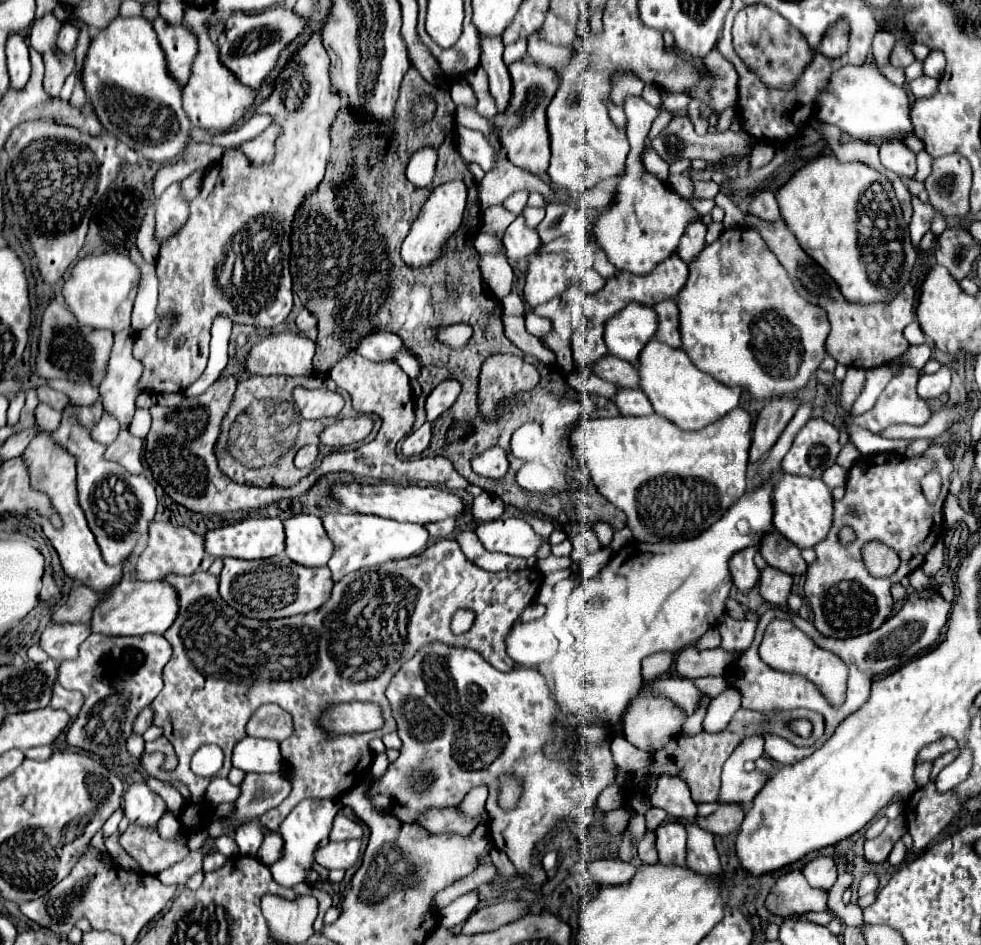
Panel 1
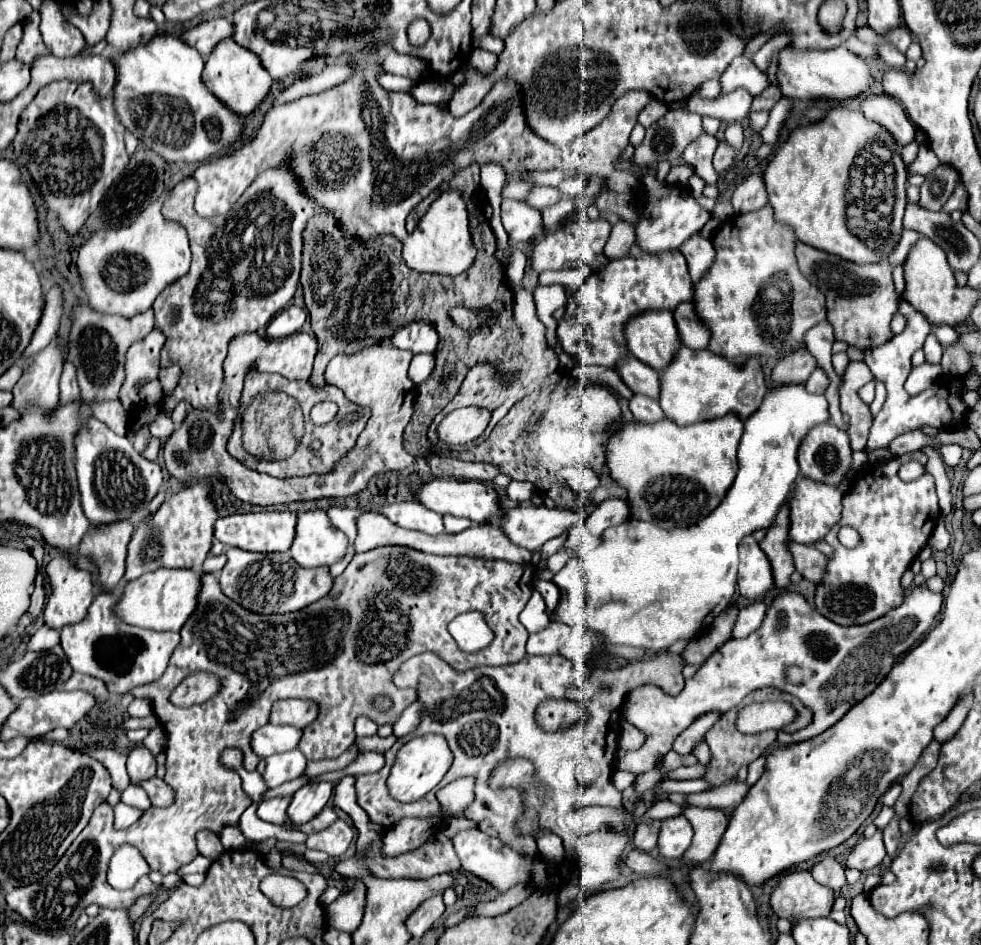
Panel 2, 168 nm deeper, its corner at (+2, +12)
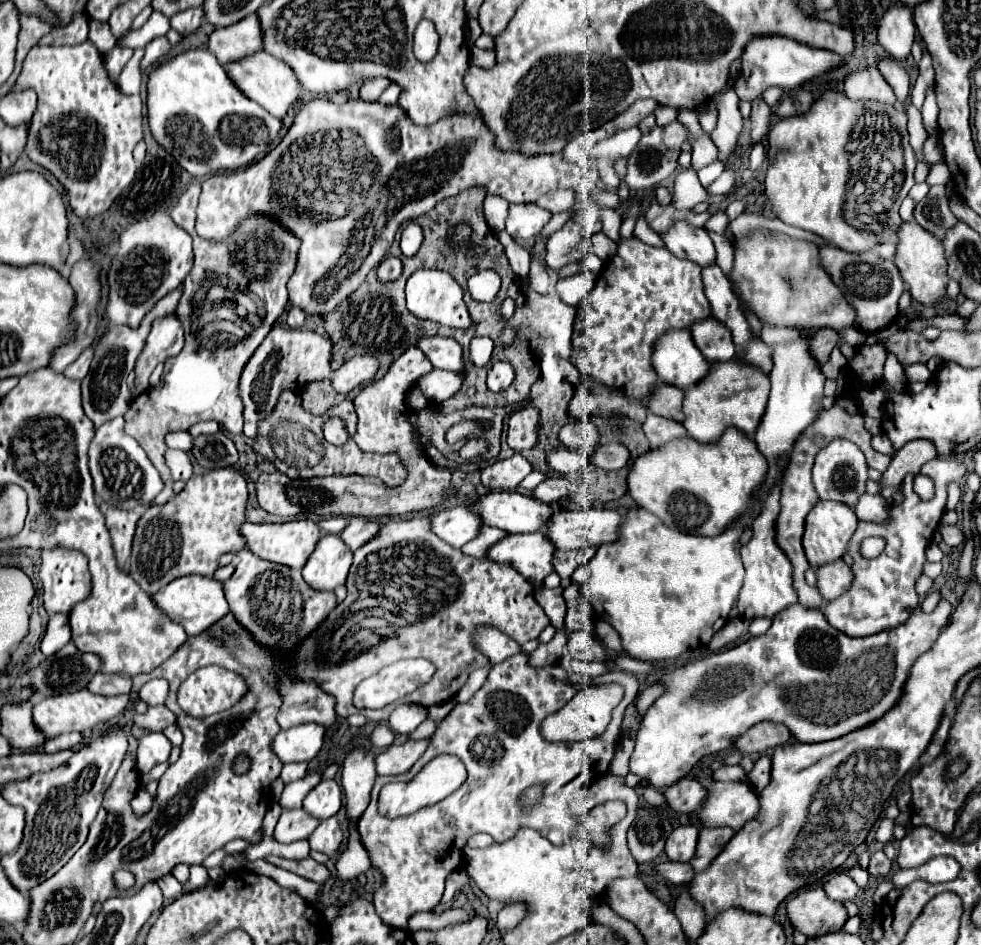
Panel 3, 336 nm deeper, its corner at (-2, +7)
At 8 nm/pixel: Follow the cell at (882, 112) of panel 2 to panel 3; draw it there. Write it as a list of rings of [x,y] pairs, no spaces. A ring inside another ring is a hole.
[[[867,68],[859,70],[845,80],[845,94],[849,100],[859,102],[859,100],[877,100],[883,104],[893,106],[897,102],[893,90],[889,84],[883,82],[881,72],[877,68]]]

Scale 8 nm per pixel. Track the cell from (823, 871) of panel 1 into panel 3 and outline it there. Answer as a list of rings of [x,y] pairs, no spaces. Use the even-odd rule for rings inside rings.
[[[835,872],[835,874],[827,876],[827,880],[823,882],[823,890],[831,900],[847,902],[847,900],[853,900],[857,896],[859,888],[845,872]]]

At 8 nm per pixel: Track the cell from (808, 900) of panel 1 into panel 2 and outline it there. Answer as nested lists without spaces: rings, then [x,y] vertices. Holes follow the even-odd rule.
[[[807,871],[787,875],[771,895],[775,915],[785,917],[791,923],[801,919],[829,917],[833,901],[833,889],[819,885]]]

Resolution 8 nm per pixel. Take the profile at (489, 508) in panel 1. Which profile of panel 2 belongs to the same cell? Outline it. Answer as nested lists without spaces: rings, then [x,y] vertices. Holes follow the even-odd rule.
[[[513,481],[511,485],[507,485],[507,497],[513,499],[515,503],[525,503],[535,495],[537,495],[537,489],[531,481]]]

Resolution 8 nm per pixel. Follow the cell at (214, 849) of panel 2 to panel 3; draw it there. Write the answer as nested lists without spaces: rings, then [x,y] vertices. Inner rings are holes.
[[[195,864],[191,866],[189,882],[183,885],[183,892],[191,892],[205,886],[205,878],[207,878],[207,868],[205,868],[203,864]]]

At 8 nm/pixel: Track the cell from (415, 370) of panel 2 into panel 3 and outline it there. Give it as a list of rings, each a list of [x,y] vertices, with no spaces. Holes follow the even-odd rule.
[[[433,368],[417,380],[417,386],[431,404],[439,404],[451,398],[461,388],[461,374]]]

